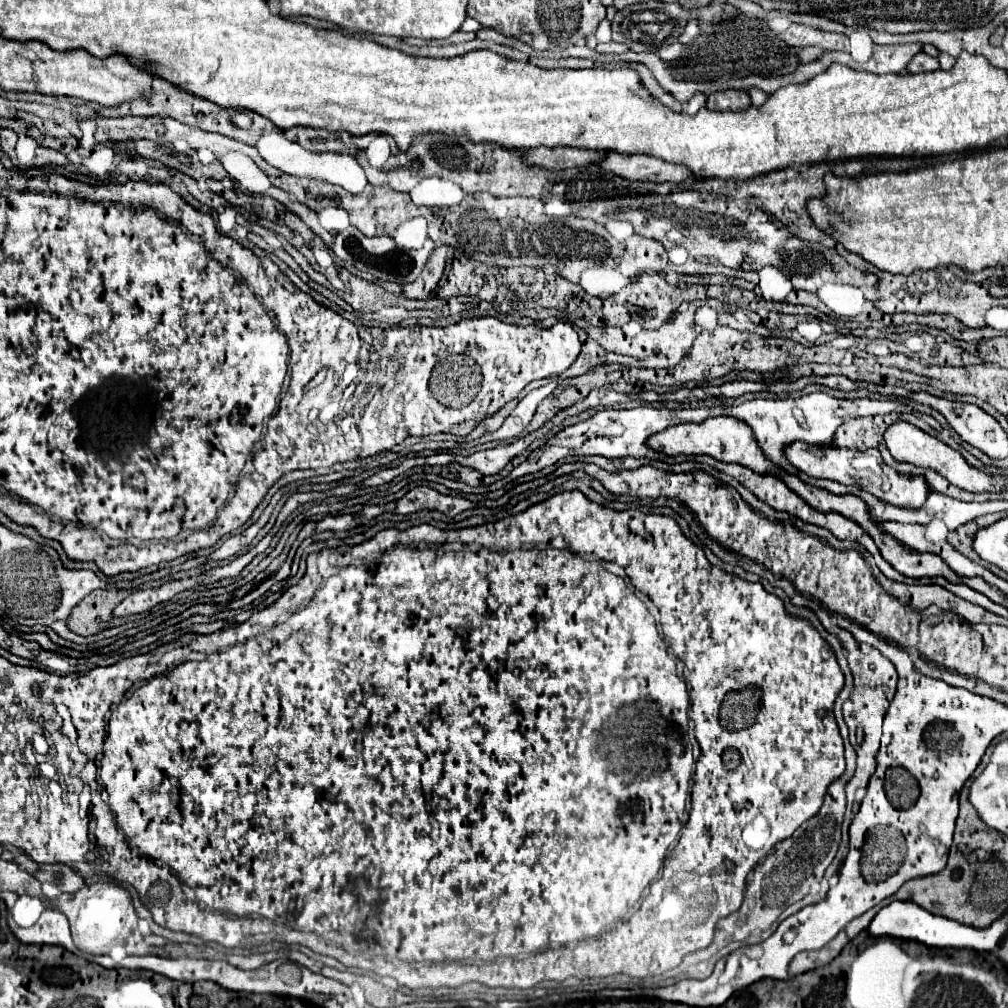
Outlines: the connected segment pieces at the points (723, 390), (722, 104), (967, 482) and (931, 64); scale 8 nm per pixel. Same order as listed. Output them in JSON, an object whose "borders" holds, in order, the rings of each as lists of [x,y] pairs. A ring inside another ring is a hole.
{"borders":[[[[732,381],[732,383],[724,383],[720,385],[720,397],[740,397],[748,391],[762,391],[762,385],[752,383],[752,381]]],[[[714,91],[708,95],[706,107],[712,111],[742,111],[750,105],[748,91]]],[[[896,421],[894,425],[890,425],[884,433],[884,441],[886,441],[886,447],[890,451],[890,455],[896,459],[896,461],[904,461],[904,463],[912,463],[916,467],[930,467],[934,471],[938,471],[940,475],[944,475],[952,485],[964,489],[964,491],[992,491],[994,489],[994,481],[990,475],[978,471],[976,467],[968,465],[966,459],[954,451],[952,447],[948,447],[946,443],[938,441],[936,437],[930,437],[928,433],[924,433],[922,429],[918,429],[916,425],[912,423],[906,423],[906,421]]],[[[920,51],[920,53],[914,55],[914,59],[906,65],[906,71],[908,71],[908,73],[922,73],[922,71],[934,71],[934,69],[938,69],[938,67],[940,67],[940,63],[938,63],[936,57],[930,57],[930,55],[926,55],[924,51]]]]}

